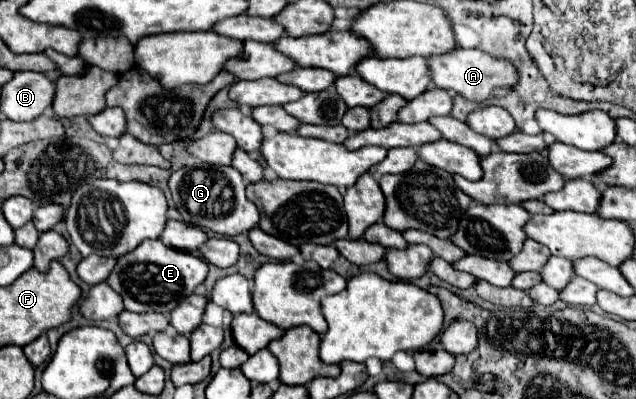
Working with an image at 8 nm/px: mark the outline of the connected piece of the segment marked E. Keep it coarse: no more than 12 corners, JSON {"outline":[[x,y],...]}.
{"outline":[[159,238],[117,258],[107,284],[129,312],[169,314],[205,260]]}

